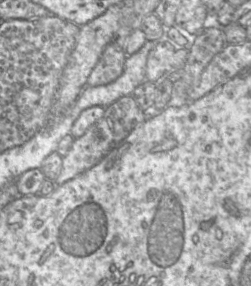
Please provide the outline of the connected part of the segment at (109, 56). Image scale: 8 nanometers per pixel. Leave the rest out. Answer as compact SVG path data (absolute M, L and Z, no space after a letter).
M109 43L91 71L87 86L105 85L116 80L123 72L126 53L114 43Z

